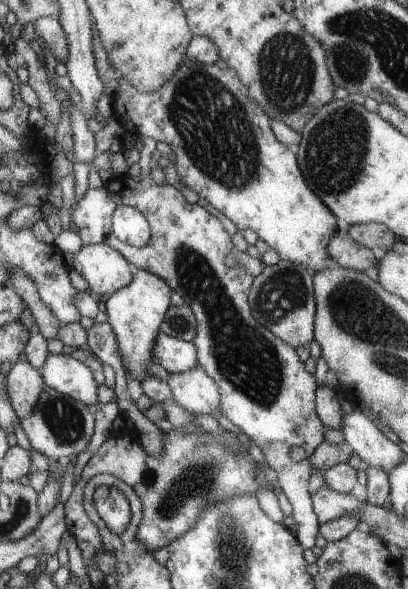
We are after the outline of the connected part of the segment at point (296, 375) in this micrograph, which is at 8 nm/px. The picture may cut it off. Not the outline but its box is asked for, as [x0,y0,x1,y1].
[70,175,326,549]

